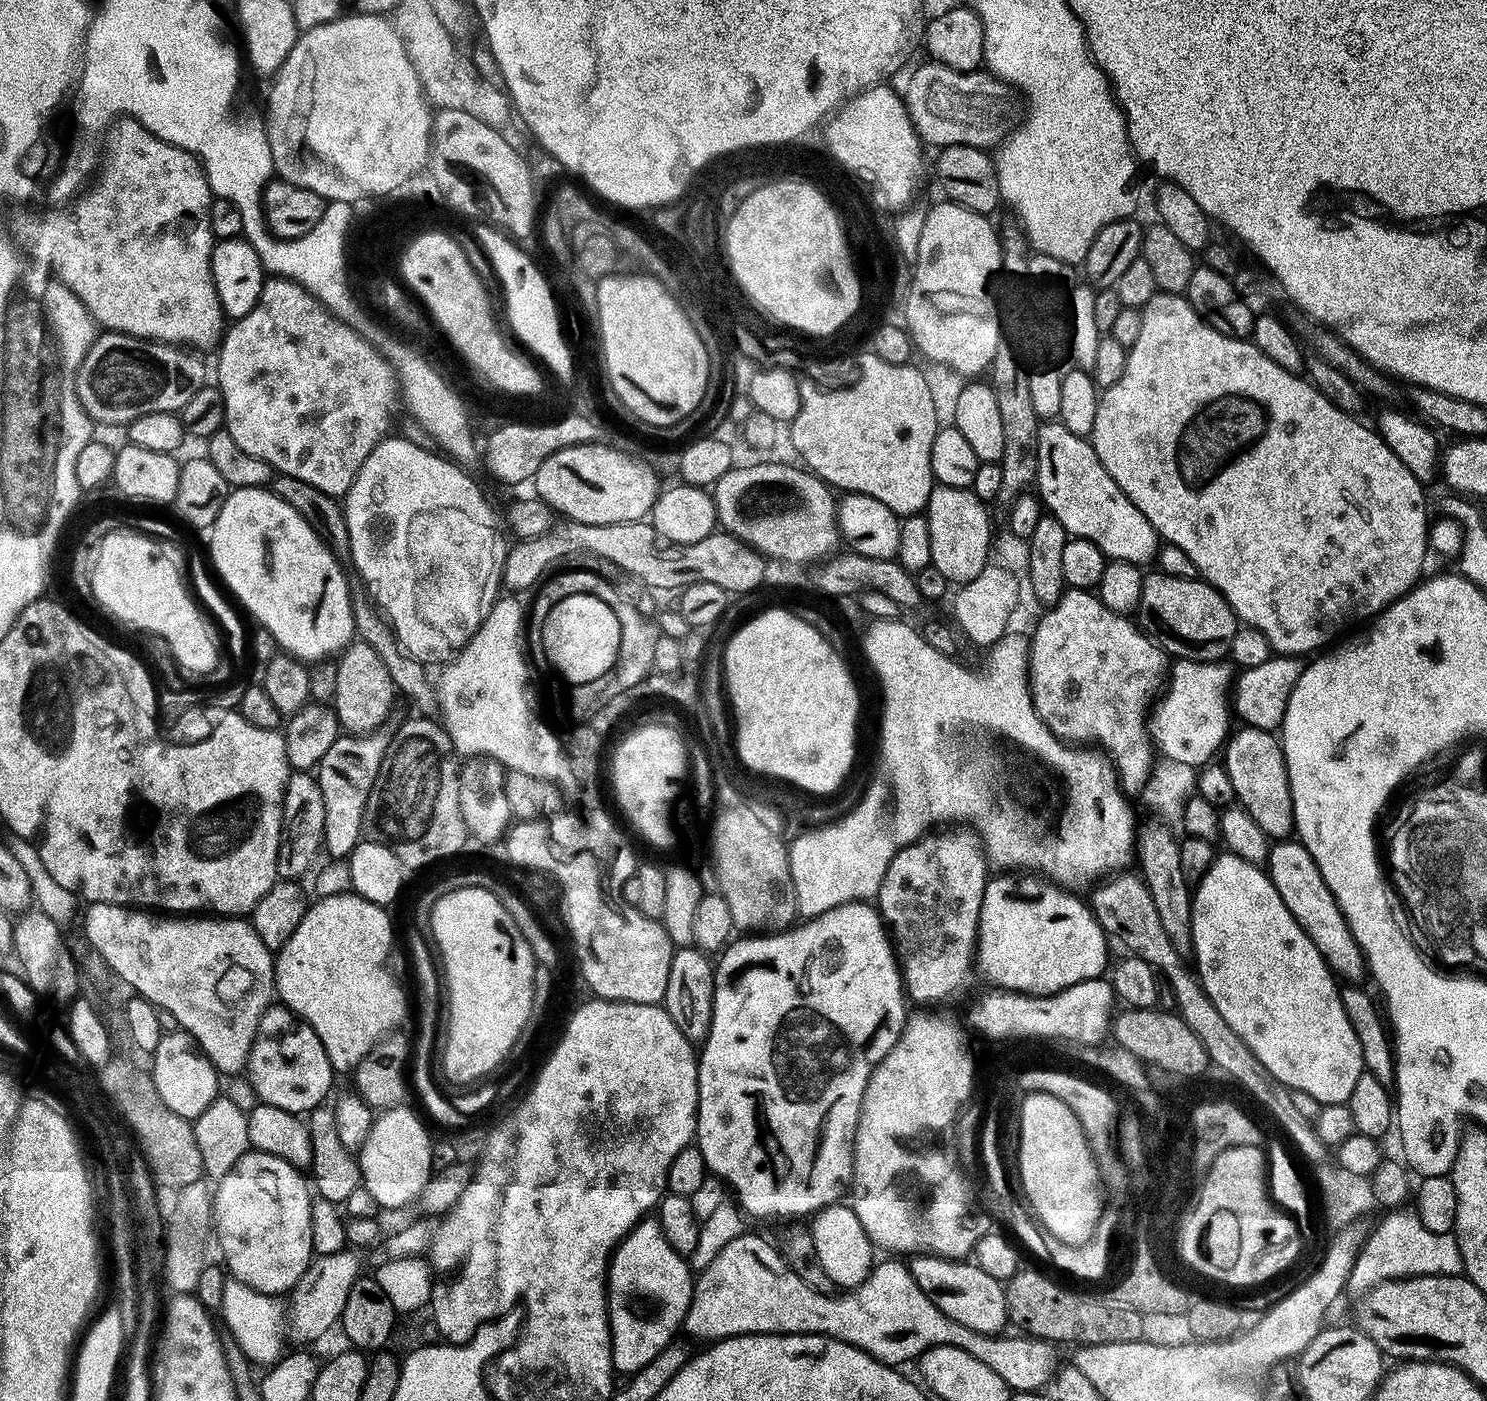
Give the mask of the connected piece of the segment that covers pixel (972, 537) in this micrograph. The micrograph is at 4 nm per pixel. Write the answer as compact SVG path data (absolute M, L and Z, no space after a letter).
M936 484L932 489L926 515L930 526L931 567L942 570L949 585L961 586L978 576L990 563L990 541L994 531L988 525L985 501L977 498L971 488L955 488Z

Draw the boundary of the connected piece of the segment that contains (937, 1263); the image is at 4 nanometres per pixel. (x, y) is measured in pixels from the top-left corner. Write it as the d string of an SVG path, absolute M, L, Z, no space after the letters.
M916 1254L911 1257L910 1267L918 1286L930 1297L954 1322L970 1326L970 1330L987 1336L995 1336L1005 1331L1004 1324L1009 1323L1006 1306L1005 1285L999 1280L990 1278L975 1262L963 1260L946 1260L943 1256Z

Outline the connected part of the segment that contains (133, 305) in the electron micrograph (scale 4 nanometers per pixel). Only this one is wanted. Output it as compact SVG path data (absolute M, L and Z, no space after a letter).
M121 116L117 119L116 123L108 129L106 133L106 148L108 144L108 157L101 159L98 164L98 175L91 181L90 187L83 194L77 195L74 200L76 209L73 212L64 212L68 210L20 210L20 213L13 218L12 224L10 223L10 235L17 248L21 253L27 257L33 258L38 263L45 263L49 266L50 270L55 273L55 277L61 280L65 286L76 295L82 302L82 306L92 316L93 321L97 325L101 324L101 329L109 332L120 332L123 336L134 336L137 340L150 340L153 342L159 342L161 344L173 344L177 346L187 346L192 350L201 350L200 348L212 348L215 349L217 345L221 343L222 337L226 331L226 317L224 315L224 307L220 305L220 299L218 298L218 290L214 286L214 278L212 277L212 245L214 243L214 237L210 230L210 210L212 209L212 201L214 199L212 195L212 188L208 184L208 175L204 172L204 165L200 163L200 158L195 156L193 152L188 152L184 148L174 146L170 142L166 142L162 138L155 136L148 127L140 120L134 120L130 116Z

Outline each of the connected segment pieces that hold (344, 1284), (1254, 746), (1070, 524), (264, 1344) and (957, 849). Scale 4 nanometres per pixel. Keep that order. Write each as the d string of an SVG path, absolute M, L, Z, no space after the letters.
M345 1248L334 1254L317 1255L290 1293L288 1332L298 1342L312 1342L324 1337L343 1317L346 1300L353 1284L361 1277L355 1251Z
M1244 726L1241 729L1241 732L1233 731L1229 735L1222 752L1222 763L1234 786L1239 807L1248 812L1267 837L1279 842L1294 832L1292 795L1281 741L1260 728Z
M1041 423L1034 488L1045 509L1062 522L1069 537L1094 542L1108 560L1145 566L1157 559L1158 537L1150 522L1146 522L1142 510L1138 510L1118 482L1110 478L1091 443L1083 436L1070 434L1062 423Z
M235 1278L225 1279L224 1293L220 1303L219 1315L224 1315L224 1322L232 1334L231 1339L248 1355L253 1365L271 1366L285 1355L286 1340L286 1304L279 1295L259 1292L246 1282Z
M977 833L932 835L925 835L896 853L874 897L888 929L907 995L911 999L913 996L920 1006L936 1006L939 1000L950 999L974 972L976 927L984 888L990 879L990 865Z

